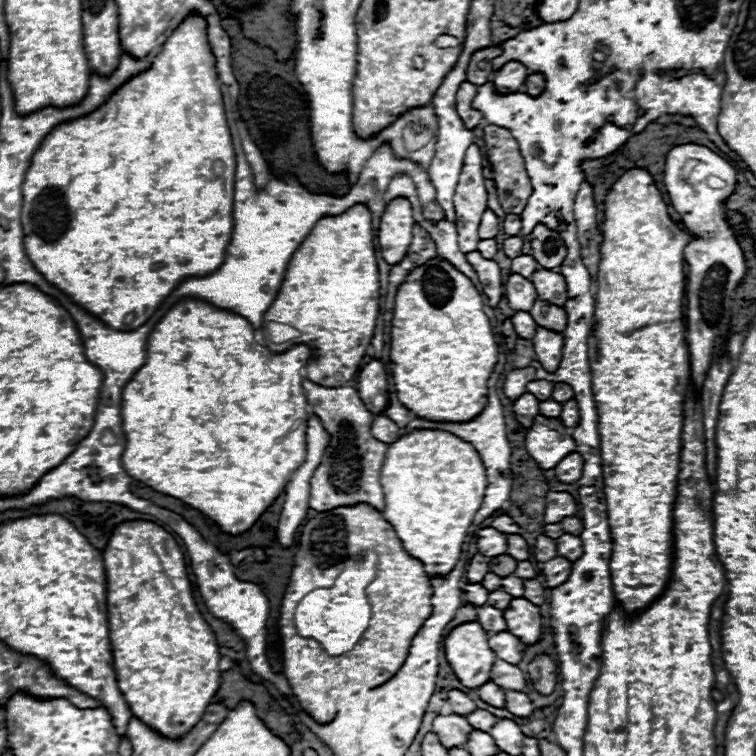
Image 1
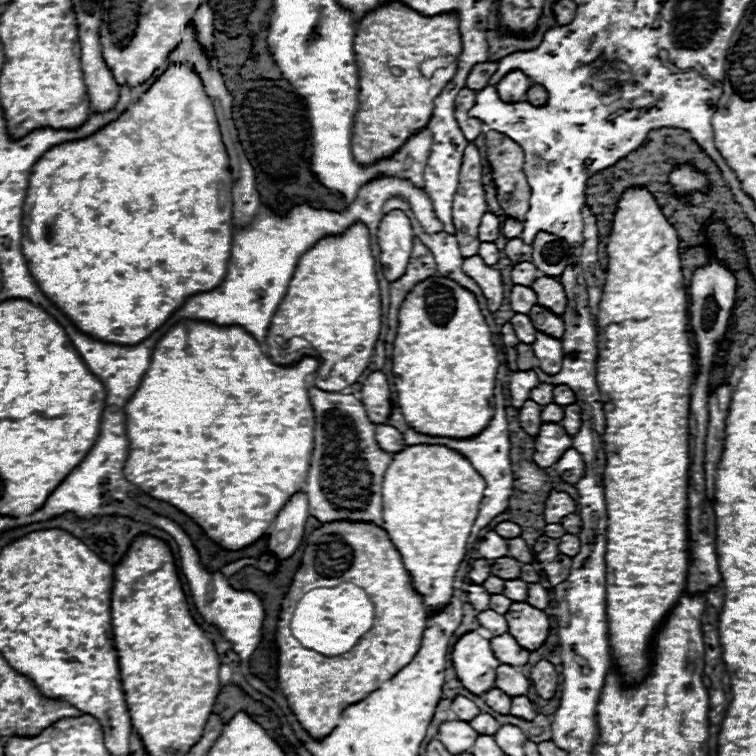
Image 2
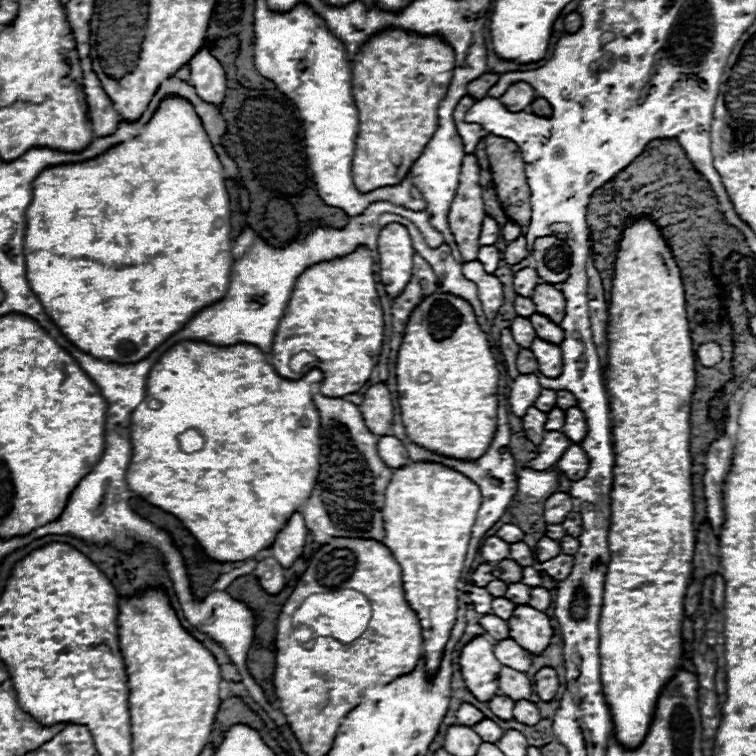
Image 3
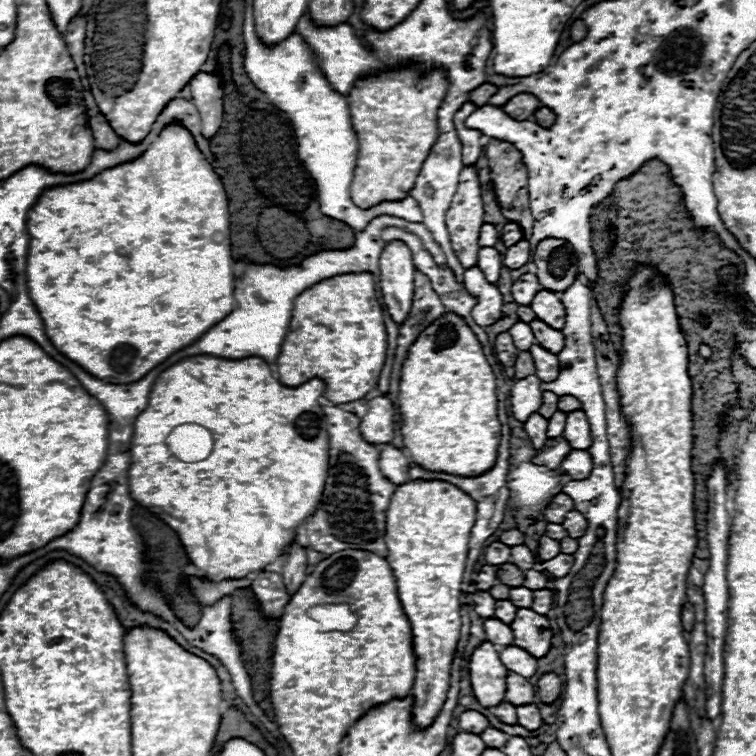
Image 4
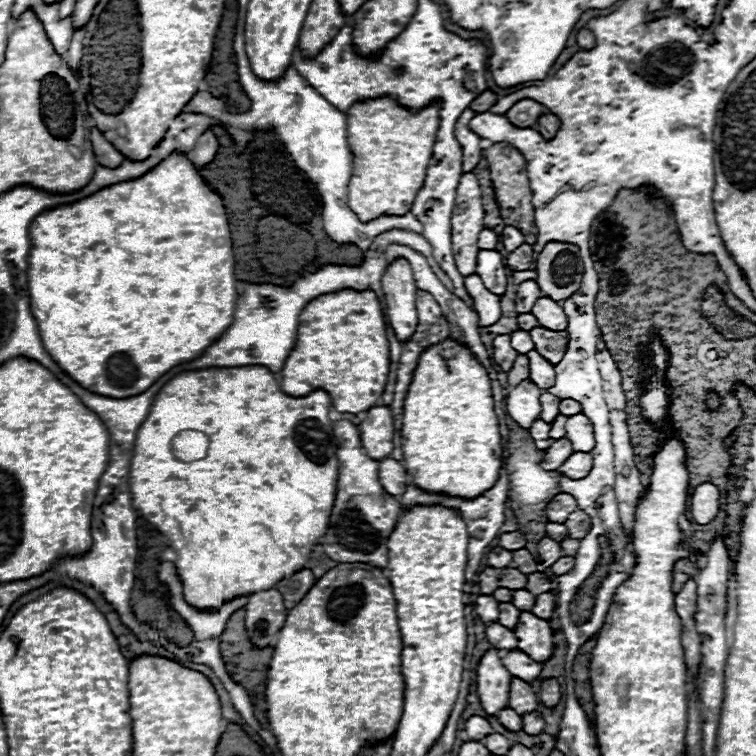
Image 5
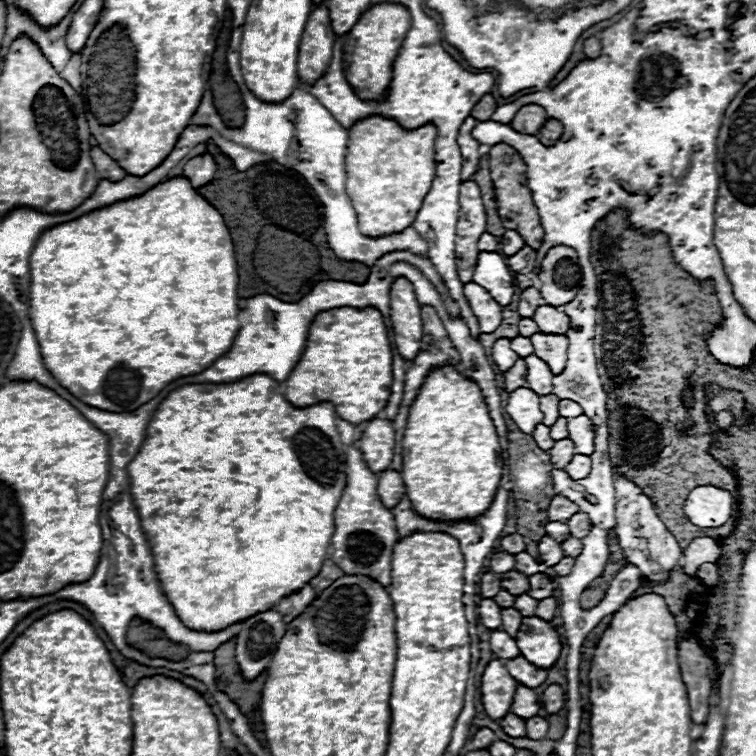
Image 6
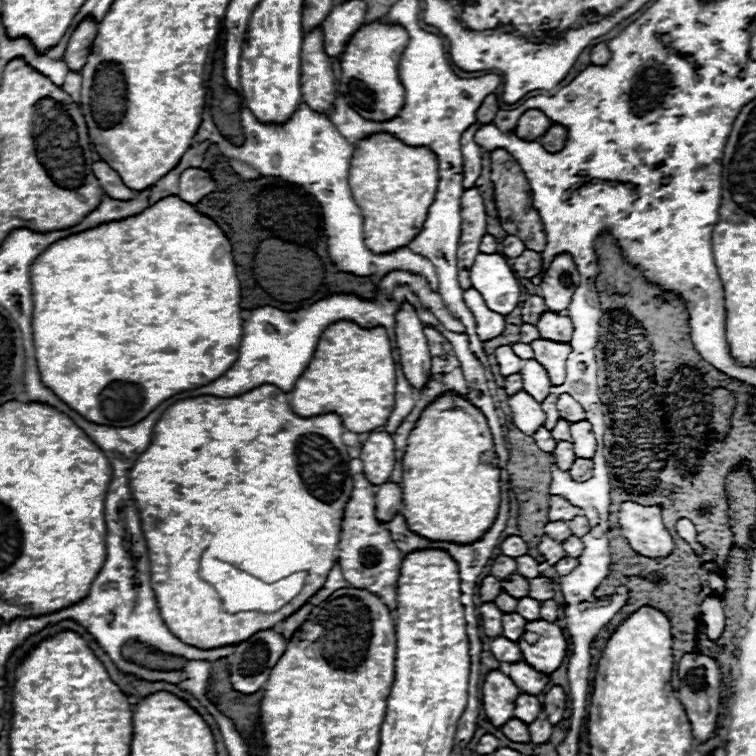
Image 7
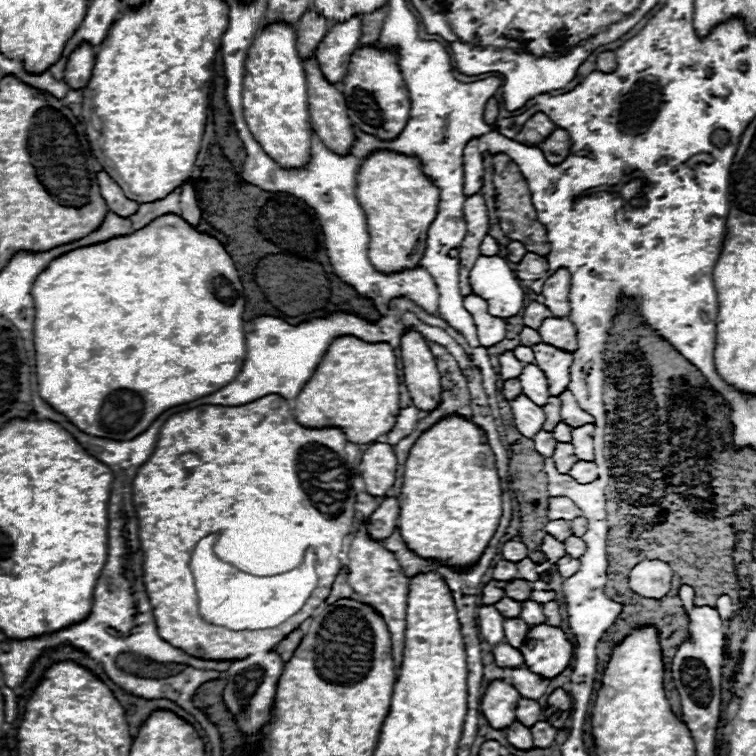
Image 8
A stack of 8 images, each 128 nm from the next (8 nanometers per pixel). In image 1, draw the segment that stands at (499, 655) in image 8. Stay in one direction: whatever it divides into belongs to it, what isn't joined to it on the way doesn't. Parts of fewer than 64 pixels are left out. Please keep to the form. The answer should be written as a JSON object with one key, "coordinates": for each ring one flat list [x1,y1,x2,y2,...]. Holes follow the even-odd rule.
{"coordinates":[[480,606,478,608,478,622,488,632,504,632,504,630,508,630,502,610,492,608,492,606]]}

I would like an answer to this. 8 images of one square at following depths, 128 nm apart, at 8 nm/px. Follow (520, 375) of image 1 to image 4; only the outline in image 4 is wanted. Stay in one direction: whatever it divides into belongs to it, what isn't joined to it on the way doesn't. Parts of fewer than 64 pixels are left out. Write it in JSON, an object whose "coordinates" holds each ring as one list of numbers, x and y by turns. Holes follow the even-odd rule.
{"coordinates":[[532,374,522,380,516,380,510,390,510,410,518,422,526,422,534,412,540,410,542,390,540,380]]}

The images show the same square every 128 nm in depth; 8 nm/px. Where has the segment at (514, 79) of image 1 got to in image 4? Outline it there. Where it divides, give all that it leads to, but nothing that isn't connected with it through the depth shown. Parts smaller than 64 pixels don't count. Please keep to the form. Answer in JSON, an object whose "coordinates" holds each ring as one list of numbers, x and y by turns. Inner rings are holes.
{"coordinates":[[518,94,502,106,504,112,508,112,514,120,520,120,520,122,528,120,538,108,540,108,540,100,532,94]]}

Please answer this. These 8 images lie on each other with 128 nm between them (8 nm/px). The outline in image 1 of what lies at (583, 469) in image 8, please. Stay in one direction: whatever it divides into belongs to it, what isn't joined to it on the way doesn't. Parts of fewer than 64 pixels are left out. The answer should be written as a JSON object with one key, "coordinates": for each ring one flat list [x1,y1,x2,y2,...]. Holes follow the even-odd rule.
{"coordinates":[[572,452,572,454,568,454,566,458,562,458,554,470,556,470,556,476,558,476,560,482,574,484,576,480,580,480,582,466,584,466,584,460,580,458,580,454]]}

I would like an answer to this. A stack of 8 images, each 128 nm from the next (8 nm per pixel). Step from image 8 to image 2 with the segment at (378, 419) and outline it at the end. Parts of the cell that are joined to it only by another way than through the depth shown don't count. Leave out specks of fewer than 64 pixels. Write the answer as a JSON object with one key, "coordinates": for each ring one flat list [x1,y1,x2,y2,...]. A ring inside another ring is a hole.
{"coordinates":[[354,224,346,230,344,236,328,236,320,240,304,258,300,258,296,274,292,276,290,288,286,292,286,298,282,300,278,312,272,318,270,330,268,330,268,344,272,346,272,340,276,336,282,336,286,342,292,336,300,336,312,344,312,348,322,356,316,386,326,392,338,392,346,386,352,386,358,382,358,378,364,374,364,370,370,364,370,358,374,354,374,346,380,334,380,288,376,280,376,260,370,250,370,234,364,224]]}

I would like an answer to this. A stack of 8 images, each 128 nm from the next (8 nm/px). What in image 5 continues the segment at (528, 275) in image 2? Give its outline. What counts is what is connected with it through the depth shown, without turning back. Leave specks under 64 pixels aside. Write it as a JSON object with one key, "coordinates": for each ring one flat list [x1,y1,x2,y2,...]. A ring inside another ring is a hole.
{"coordinates":[[526,280,518,286,518,292,516,292,516,312,518,314,526,314,526,312,532,312,532,306,536,304,538,298,542,298,544,294,538,290,538,284,534,280]]}

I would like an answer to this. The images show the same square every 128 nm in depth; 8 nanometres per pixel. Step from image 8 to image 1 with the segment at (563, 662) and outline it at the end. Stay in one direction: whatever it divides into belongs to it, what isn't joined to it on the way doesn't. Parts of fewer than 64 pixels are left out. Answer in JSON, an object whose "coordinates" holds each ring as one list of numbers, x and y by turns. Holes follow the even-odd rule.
{"coordinates":[[514,598,504,610,508,632,512,632,524,644,536,644,542,636,542,616,538,606,526,598]]}

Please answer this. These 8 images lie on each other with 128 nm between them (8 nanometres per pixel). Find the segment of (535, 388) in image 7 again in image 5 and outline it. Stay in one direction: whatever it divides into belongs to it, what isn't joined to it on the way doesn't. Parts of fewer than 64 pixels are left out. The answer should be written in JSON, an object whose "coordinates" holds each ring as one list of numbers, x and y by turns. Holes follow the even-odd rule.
{"coordinates":[[532,350,532,354,526,354,528,360,530,360,530,380,542,388,542,390,548,390,554,382,554,366,546,360,546,358,540,358,540,354,536,354,536,350]]}

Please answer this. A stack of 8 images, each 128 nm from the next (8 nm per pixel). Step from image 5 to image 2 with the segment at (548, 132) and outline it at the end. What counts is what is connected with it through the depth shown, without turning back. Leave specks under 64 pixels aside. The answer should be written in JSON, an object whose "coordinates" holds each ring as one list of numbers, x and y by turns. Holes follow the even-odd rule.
{"coordinates":[[532,86,530,92,528,92,528,96,524,96,522,100,524,102,532,102,532,106,544,106,544,102,546,102,546,90,540,88,540,86]]}

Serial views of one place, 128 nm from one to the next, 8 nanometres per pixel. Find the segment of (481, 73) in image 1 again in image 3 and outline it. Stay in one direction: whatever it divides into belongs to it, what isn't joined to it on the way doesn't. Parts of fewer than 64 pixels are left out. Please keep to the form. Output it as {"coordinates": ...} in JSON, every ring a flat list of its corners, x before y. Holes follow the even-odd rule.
{"coordinates":[[484,74,480,76,476,82,470,82,468,84,468,94,474,98,474,100,480,100,486,96,486,92,498,82,498,74]]}

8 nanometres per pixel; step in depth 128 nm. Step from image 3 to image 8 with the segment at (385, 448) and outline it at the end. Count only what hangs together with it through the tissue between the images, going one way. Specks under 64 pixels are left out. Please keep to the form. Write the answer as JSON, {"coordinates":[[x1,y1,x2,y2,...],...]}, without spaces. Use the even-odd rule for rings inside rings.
{"coordinates":[[384,498,382,504,374,510,374,514,368,520,368,536,372,540,386,540,398,522,400,506,396,498]]}

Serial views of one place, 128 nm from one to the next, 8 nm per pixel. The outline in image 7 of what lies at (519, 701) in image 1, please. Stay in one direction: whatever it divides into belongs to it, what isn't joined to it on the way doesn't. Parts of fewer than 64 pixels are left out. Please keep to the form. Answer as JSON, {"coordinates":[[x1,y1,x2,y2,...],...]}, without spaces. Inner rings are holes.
{"coordinates":[[538,718,538,720,534,720,532,724,528,724,528,730,530,730,530,734,532,734,532,742,534,742,534,744,546,744,546,742,550,740,550,736,552,736,554,726,552,726,548,720]]}

